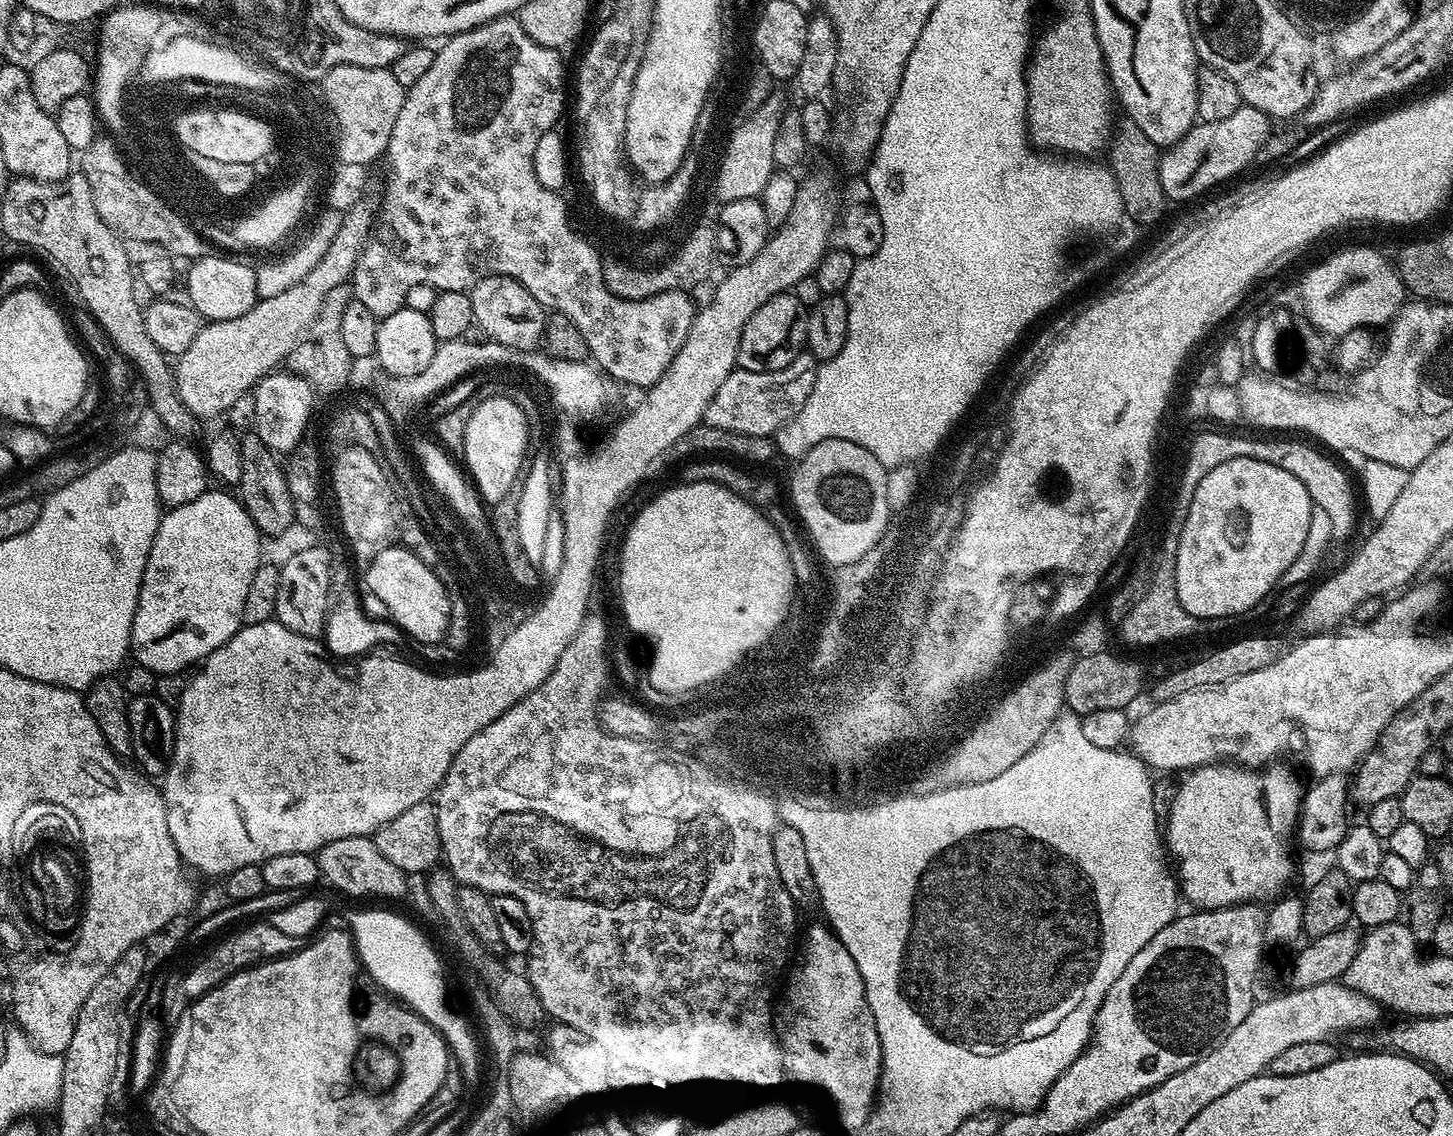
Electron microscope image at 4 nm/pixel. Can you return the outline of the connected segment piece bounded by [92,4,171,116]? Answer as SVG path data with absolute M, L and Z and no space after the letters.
M147 4L147 6L126 6L114 12L109 11L101 21L100 38L96 40L96 60L92 78L92 99L97 115L110 114L110 100L116 102L118 92L126 76L140 62L152 42L170 42L170 9Z

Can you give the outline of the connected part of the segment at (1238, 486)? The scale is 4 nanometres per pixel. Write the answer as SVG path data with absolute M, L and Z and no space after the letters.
M1238 457L1230 462L1222 462L1222 466L1214 466L1214 470L1210 470L1210 474L1198 482L1180 531L1176 551L1176 589L1180 605L1190 615L1200 619L1224 619L1250 611L1269 595L1268 600L1273 595L1272 587L1275 589L1279 585L1290 562L1298 558L1302 542L1306 542L1312 506L1306 486L1286 470L1269 462Z

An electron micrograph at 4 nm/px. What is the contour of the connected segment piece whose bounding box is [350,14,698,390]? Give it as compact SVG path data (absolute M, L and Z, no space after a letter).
M515 15L499 16L497 20L487 20L485 24L478 25L465 32L459 32L456 36L449 36L443 41L441 48L435 49L436 57L434 66L426 70L423 78L418 78L412 88L404 94L404 105L398 113L398 122L394 122L394 134L390 134L390 142L386 153L388 160L388 181L384 184L384 197L380 200L380 221L375 221L370 235L364 242L364 246L357 258L356 265L351 274L350 283L355 300L363 302L370 309L370 314L377 318L383 318L394 314L399 308L405 307L404 299L409 289L415 285L428 283L436 288L437 292L446 290L458 290L468 292L469 289L488 275L506 275L516 279L543 305L545 309L553 308L561 312L563 319L581 331L588 347L591 359L595 367L603 370L607 375L618 378L621 385L633 384L639 390L647 390L652 387L658 378L674 362L674 354L682 350L682 342L686 342L686 334L690 334L690 326L694 322L698 308L692 305L692 300L687 291L670 290L659 292L657 296L651 296L645 300L620 300L612 295L602 278L602 266L597 265L596 256L589 251L588 245L580 243L580 240L572 236L569 231L572 224L564 223L565 207L556 200L553 192L545 192L538 182L538 174L534 174L534 150L538 150L538 138L542 138L541 132L528 132L528 130L514 130L514 126L506 124L504 120L504 104L502 104L502 78L504 78L504 44L516 44L520 36L522 26Z

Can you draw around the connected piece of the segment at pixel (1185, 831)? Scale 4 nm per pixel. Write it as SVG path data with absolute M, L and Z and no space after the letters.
M1221 762L1219 764L1204 764L1200 768L1191 769L1188 776L1180 784L1180 789L1176 792L1176 797L1172 800L1172 805L1168 808L1168 824L1166 820L1166 848L1174 861L1175 871L1178 873L1178 888L1186 899L1200 910L1209 908L1225 908L1235 904L1250 904L1253 901L1250 894L1254 894L1254 888L1250 890L1250 860L1272 860L1272 854L1282 852L1282 838L1290 838L1296 831L1296 822L1300 819L1300 804L1304 801L1306 791L1305 785L1300 785L1300 780L1296 777L1296 772L1292 768L1287 768L1287 763L1273 762L1262 768L1250 768L1231 762Z

